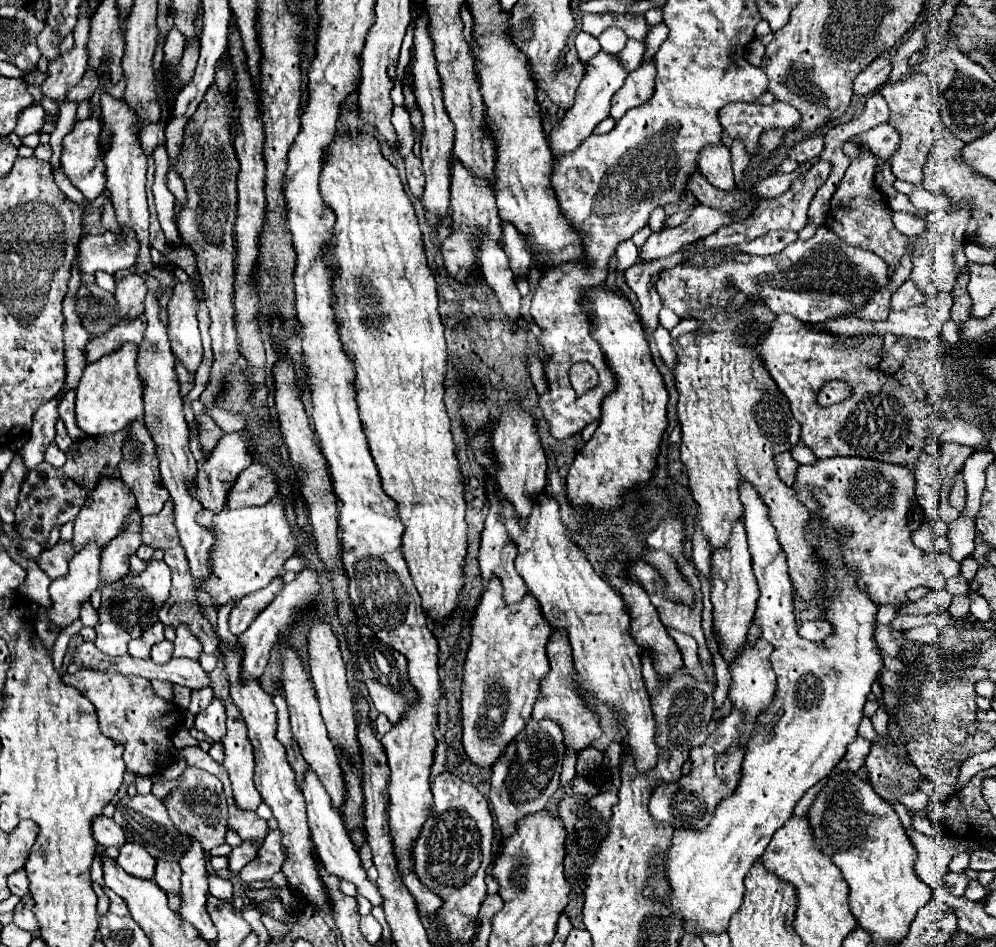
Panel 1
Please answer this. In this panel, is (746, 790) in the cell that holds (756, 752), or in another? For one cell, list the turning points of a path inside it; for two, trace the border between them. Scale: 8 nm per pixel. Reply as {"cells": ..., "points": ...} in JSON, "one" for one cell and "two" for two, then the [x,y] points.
{"cells":"one","points":[[750,790]]}

